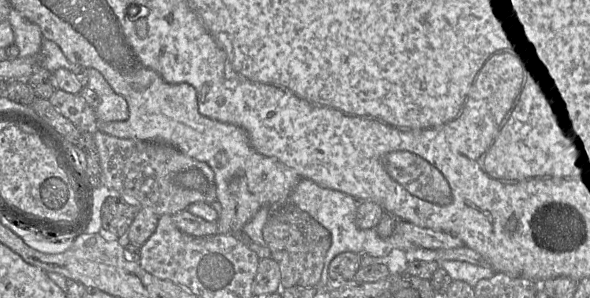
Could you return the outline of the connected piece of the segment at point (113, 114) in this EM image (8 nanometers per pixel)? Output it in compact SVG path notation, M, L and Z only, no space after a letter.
M88 68L87 86L99 97L99 105L95 109L99 122L123 121L129 117L127 101L112 89L98 70Z

